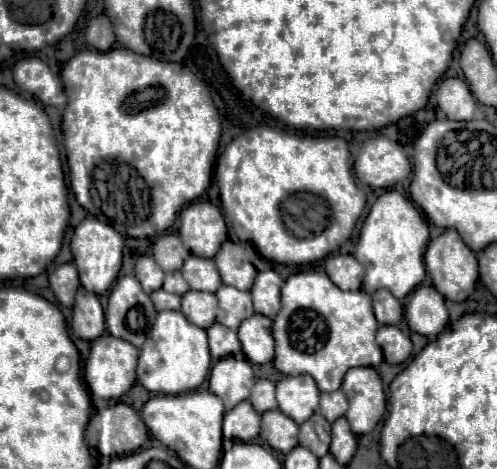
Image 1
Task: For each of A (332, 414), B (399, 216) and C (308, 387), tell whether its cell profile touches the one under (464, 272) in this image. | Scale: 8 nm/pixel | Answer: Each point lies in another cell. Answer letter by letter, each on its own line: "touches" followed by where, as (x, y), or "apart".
A: apart
B: touches (423, 258)
C: apart

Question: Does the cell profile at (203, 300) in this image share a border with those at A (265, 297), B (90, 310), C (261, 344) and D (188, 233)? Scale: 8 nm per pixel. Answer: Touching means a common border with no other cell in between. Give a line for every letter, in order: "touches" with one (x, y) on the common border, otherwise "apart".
A: apart
B: apart
C: apart
D: apart

